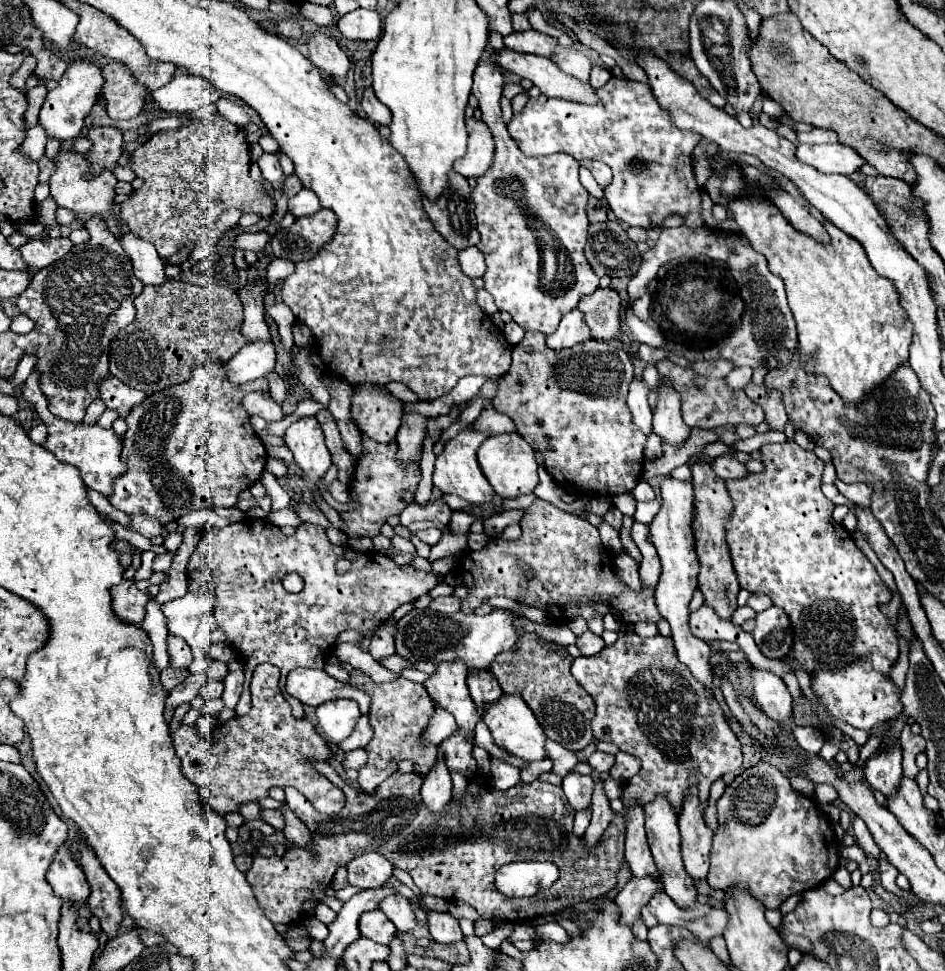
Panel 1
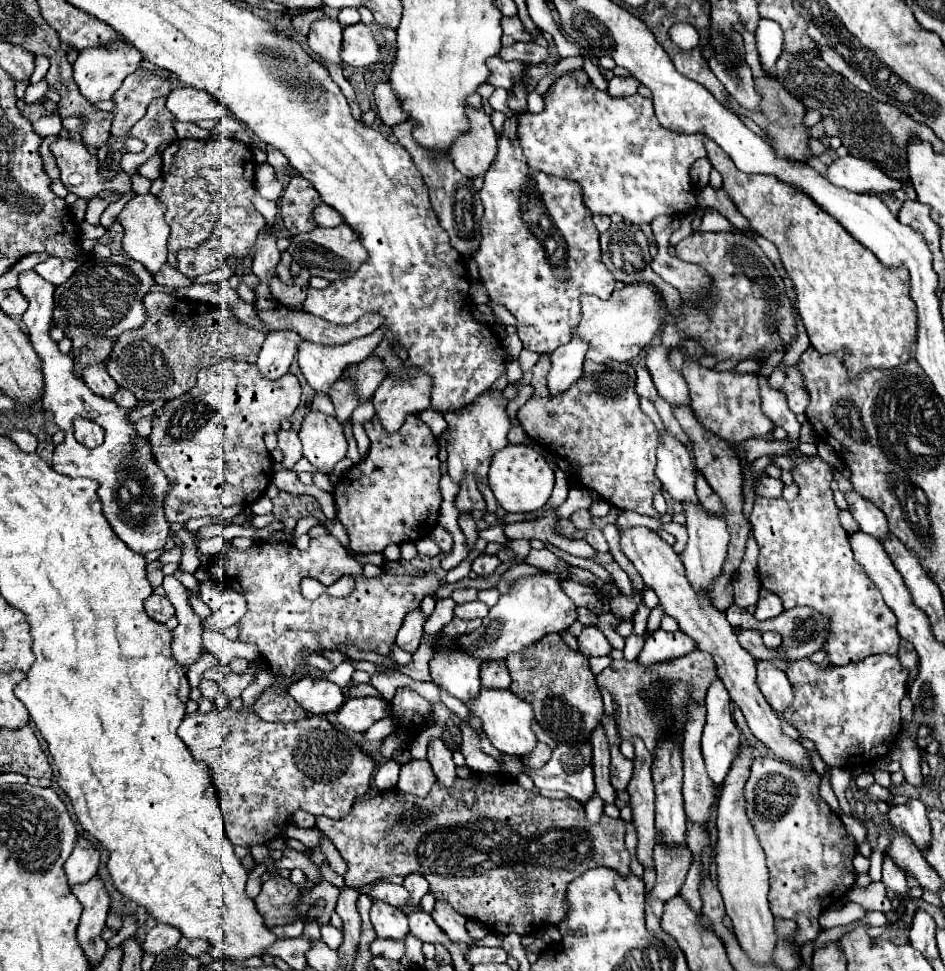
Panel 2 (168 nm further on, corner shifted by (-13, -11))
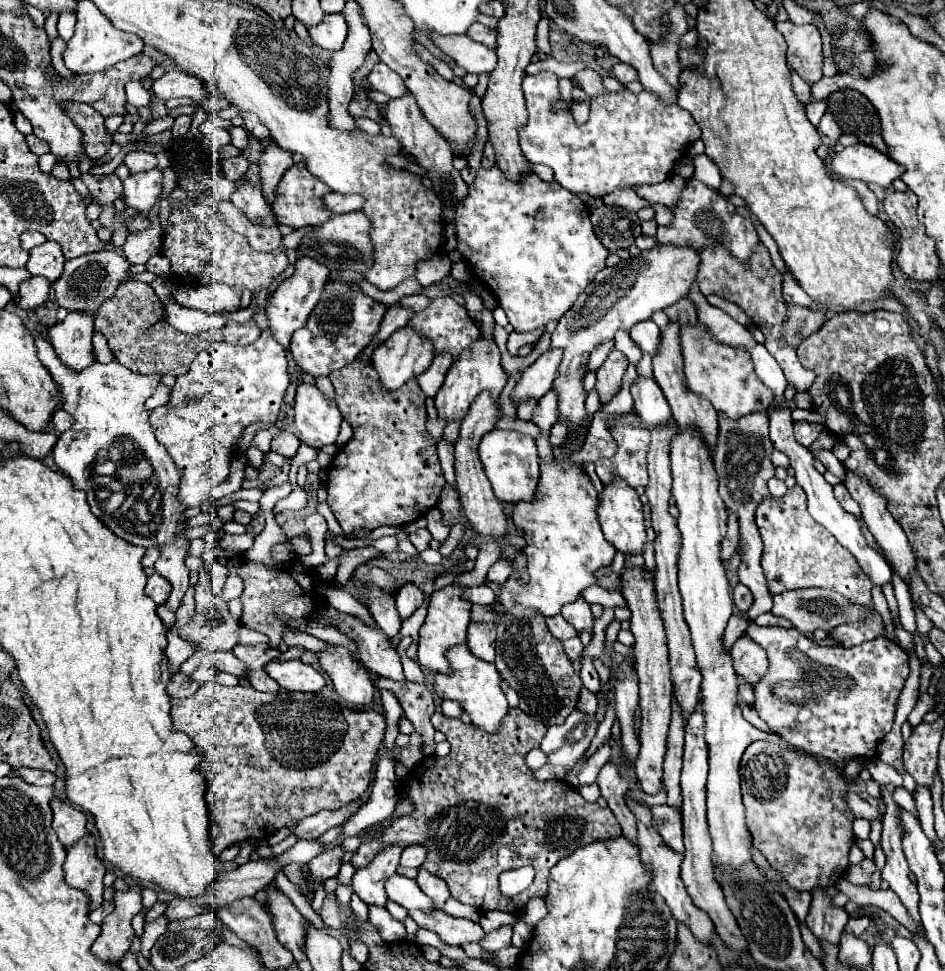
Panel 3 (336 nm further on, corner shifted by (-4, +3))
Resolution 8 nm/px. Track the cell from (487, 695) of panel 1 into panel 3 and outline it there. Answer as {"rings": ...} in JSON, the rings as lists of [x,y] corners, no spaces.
{"rings":[[[471,623],[467,631],[467,647],[469,651],[487,661],[495,661],[495,625],[483,625],[483,623]]]}

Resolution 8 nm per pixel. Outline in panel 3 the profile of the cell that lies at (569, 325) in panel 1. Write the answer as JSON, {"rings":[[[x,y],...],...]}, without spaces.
{"rings":[[[547,349],[519,379],[511,397],[513,401],[535,397],[541,399],[553,385],[555,377],[559,375],[563,349]]]}

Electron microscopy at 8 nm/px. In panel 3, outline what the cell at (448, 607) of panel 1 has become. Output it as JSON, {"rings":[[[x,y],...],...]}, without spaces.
{"rings":[[[479,585],[479,587],[471,587],[463,591],[463,599],[467,599],[469,603],[479,603],[479,605],[491,605],[495,601],[495,593],[491,587],[487,585]]]}

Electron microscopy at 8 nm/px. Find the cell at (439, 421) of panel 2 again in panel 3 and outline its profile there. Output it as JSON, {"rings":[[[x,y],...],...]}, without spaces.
{"rings":[[[449,355],[435,357],[433,363],[431,363],[431,367],[423,375],[417,377],[419,387],[423,389],[423,393],[427,397],[435,397],[437,395],[437,391],[441,389],[443,381],[445,381],[445,375],[447,375],[449,367],[451,367],[451,357]]]}

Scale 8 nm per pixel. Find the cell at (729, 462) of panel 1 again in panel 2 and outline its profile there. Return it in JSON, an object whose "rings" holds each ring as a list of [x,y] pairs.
{"rings":[[[764,477],[756,483],[756,491],[764,497],[782,497],[782,489],[784,489],[784,483],[780,479],[772,479],[772,477]]]}

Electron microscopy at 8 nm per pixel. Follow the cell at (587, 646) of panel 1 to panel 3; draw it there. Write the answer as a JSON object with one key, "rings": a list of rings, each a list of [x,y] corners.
{"rings":[[[581,597],[577,601],[573,601],[573,603],[569,603],[569,605],[563,605],[561,615],[565,617],[567,623],[571,623],[575,627],[577,633],[593,629],[593,615],[591,615],[589,603],[583,601]]]}

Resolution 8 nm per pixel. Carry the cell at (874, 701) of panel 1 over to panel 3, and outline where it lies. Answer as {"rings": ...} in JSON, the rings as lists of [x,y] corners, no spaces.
{"rings":[[[755,623],[747,627],[745,635],[761,645],[769,657],[769,671],[755,685],[755,709],[775,733],[779,733],[793,747],[803,749],[805,753],[821,755],[833,763],[849,757],[875,757],[877,743],[893,727],[897,697],[909,675],[909,657],[899,645],[887,637],[879,637],[851,649],[825,647],[815,645],[809,637],[795,629],[759,627]]]}

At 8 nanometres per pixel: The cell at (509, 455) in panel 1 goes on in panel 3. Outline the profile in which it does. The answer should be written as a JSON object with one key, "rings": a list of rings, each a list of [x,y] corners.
{"rings":[[[493,429],[481,439],[479,457],[485,467],[487,479],[493,485],[493,493],[499,501],[519,503],[519,501],[531,501],[535,497],[539,485],[539,453],[533,437],[517,431]]]}

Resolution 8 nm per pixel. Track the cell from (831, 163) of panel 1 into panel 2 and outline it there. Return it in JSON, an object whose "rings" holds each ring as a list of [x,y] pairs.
{"rings":[[[846,155],[828,167],[828,181],[836,187],[844,187],[854,193],[872,193],[872,195],[894,193],[902,187],[900,181],[888,177],[870,161],[852,155]]]}

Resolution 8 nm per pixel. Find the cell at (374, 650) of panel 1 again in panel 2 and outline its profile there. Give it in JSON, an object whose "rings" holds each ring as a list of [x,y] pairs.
{"rings":[[[420,609],[408,613],[396,635],[396,645],[408,653],[414,653],[418,649],[418,641],[422,639],[424,623],[426,623],[426,617]]]}

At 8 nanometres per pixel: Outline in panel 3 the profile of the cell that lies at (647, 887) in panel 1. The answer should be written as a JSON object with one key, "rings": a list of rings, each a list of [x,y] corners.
{"rings":[[[655,805],[651,807],[653,823],[659,835],[663,837],[665,845],[669,845],[675,853],[683,853],[683,831],[681,831],[681,811],[669,805]]]}

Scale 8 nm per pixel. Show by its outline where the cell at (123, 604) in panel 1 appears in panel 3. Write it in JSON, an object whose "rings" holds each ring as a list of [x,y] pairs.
{"rings":[[[157,573],[149,577],[149,581],[145,585],[145,595],[149,595],[157,605],[163,605],[167,601],[169,593],[171,593],[171,585],[167,579],[163,579]]]}

